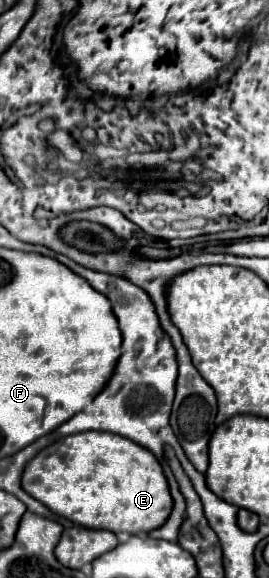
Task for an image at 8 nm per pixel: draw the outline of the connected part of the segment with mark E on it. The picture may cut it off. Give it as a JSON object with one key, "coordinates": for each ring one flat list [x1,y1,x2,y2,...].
{"coordinates":[[111,432,71,434,43,448,21,474,21,488,53,514,85,528,147,534,171,514,169,486,157,458]]}

